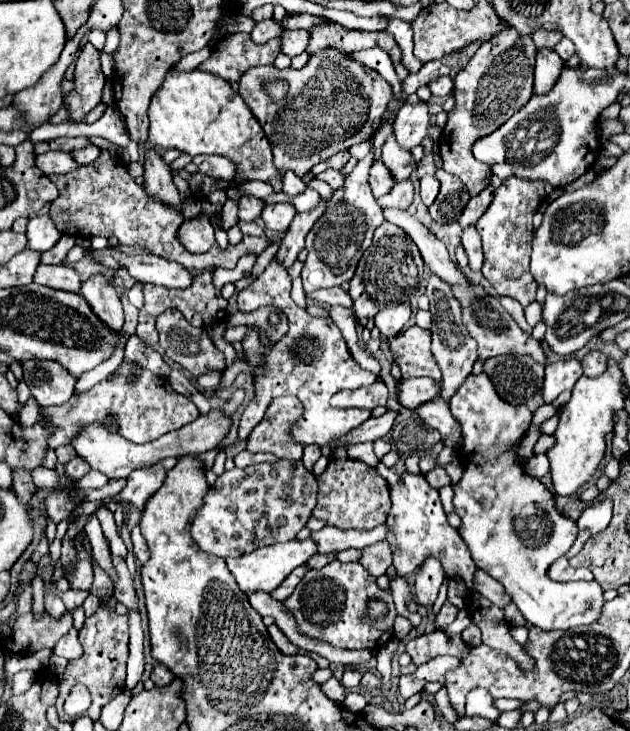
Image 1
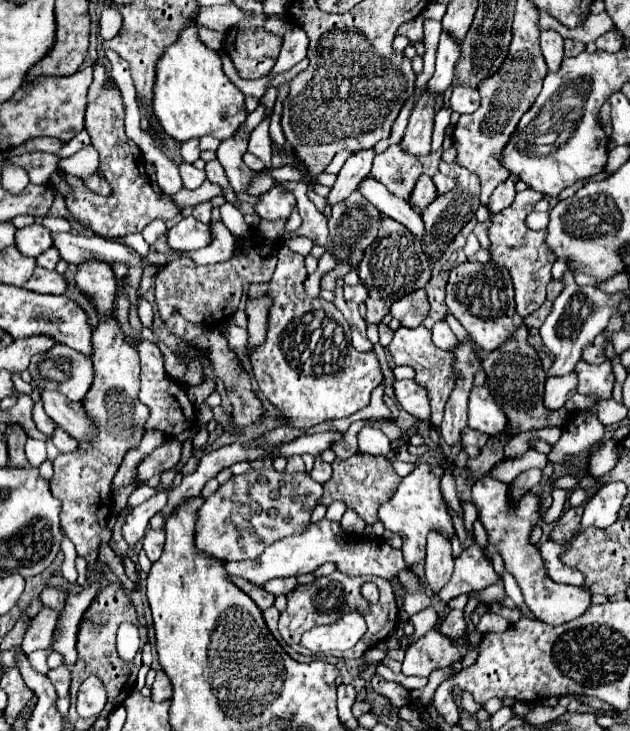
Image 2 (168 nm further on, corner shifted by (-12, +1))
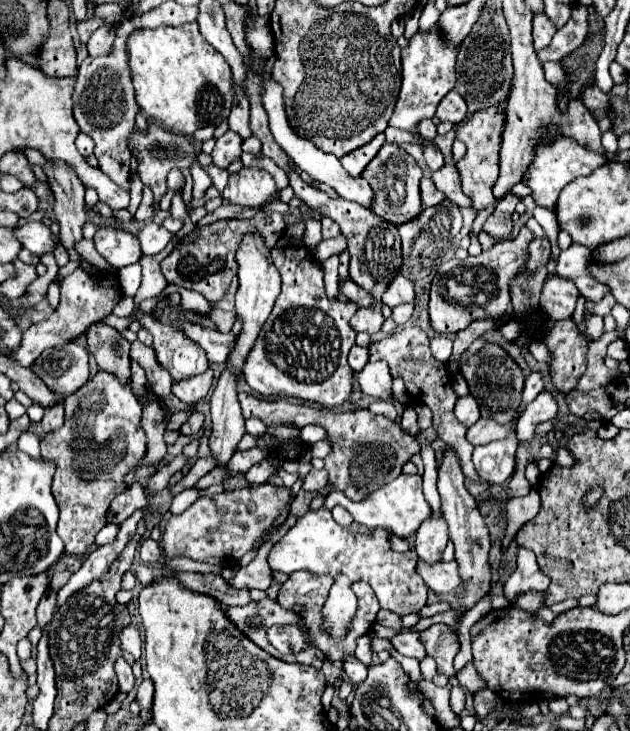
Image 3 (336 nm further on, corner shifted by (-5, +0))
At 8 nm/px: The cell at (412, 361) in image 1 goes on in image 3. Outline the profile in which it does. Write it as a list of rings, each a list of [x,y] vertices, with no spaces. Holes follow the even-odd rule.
[[[399,328],[397,332],[389,334],[387,338],[371,342],[367,348],[369,348],[369,362],[385,360],[389,364],[391,376],[393,378],[395,376],[403,378],[409,396],[413,400],[423,402],[423,404],[427,404],[431,408],[431,412],[433,412],[433,428],[437,430],[441,440],[445,440],[447,444],[453,444],[453,450],[457,452],[463,476],[469,482],[479,482],[479,476],[477,476],[477,472],[473,468],[473,462],[471,462],[473,444],[469,444],[469,440],[465,438],[467,428],[463,424],[459,424],[457,418],[453,416],[453,408],[455,408],[455,402],[457,402],[457,394],[453,392],[453,386],[451,386],[453,376],[449,374],[447,364],[441,364],[431,356],[427,334],[421,328],[403,328],[403,330]]]

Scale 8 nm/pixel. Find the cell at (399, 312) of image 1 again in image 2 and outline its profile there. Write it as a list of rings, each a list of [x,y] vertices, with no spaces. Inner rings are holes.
[[[418,289],[392,305],[392,317],[398,319],[402,327],[418,327],[426,319],[428,311],[430,305],[424,289]]]

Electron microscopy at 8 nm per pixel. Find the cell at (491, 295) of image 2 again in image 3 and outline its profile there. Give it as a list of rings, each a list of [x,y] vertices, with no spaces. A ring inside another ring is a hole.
[[[521,228],[515,240],[497,242],[491,250],[465,260],[449,260],[437,270],[429,290],[429,320],[437,334],[455,334],[465,330],[471,320],[501,316],[509,306],[509,278],[527,264],[527,246],[535,238],[529,228]]]

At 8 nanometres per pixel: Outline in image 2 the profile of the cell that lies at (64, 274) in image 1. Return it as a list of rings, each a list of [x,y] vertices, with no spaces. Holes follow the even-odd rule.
[[[36,267],[32,279],[24,283],[24,289],[36,291],[36,293],[64,293],[68,289],[68,281],[58,271],[48,271],[44,267]]]

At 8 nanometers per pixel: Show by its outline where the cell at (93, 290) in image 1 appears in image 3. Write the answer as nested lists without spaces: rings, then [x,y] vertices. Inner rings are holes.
[[[99,370],[97,376],[93,376],[85,386],[81,386],[73,396],[67,396],[65,402],[65,422],[57,432],[49,432],[41,440],[41,456],[53,458],[57,464],[55,476],[53,476],[53,496],[59,506],[59,524],[57,534],[61,536],[65,544],[65,554],[83,554],[89,546],[95,542],[95,534],[107,524],[105,514],[109,510],[111,500],[127,486],[125,476],[143,464],[145,452],[147,452],[147,436],[141,428],[141,404],[131,392],[131,386],[123,386],[115,376],[109,372]],[[81,456],[93,456],[93,466],[101,464],[101,474],[95,476],[95,480],[81,478],[81,472],[77,470],[77,464],[81,462]]]

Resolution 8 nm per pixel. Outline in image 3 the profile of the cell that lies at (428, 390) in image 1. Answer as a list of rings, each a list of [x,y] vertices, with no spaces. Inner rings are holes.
[[[369,362],[359,374],[357,374],[357,382],[361,392],[379,398],[379,400],[387,400],[393,402],[391,396],[391,374],[389,374],[389,366],[385,362]]]

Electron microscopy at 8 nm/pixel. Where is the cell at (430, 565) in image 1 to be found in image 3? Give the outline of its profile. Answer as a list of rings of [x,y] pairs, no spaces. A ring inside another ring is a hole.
[[[431,512],[427,520],[419,526],[415,534],[415,552],[421,560],[435,564],[441,560],[441,554],[445,550],[449,536],[447,536],[447,524],[443,518],[443,512]]]

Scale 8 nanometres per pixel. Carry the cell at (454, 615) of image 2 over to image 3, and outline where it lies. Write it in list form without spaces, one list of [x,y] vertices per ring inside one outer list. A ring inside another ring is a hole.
[[[433,624],[419,636],[427,654],[435,658],[437,668],[445,672],[445,676],[449,678],[455,676],[453,658],[459,652],[459,642],[457,642],[457,636],[451,632],[451,628],[447,624]]]

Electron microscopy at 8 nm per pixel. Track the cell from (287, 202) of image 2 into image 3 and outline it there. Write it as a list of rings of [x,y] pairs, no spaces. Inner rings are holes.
[[[243,166],[237,174],[229,176],[229,184],[223,190],[223,198],[239,206],[259,206],[269,202],[275,192],[275,180],[269,172]]]

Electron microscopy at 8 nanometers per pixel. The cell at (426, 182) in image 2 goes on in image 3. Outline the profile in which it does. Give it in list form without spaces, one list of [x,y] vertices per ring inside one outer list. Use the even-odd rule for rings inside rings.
[[[423,178],[421,180],[421,200],[423,200],[423,206],[437,206],[445,200],[445,194],[437,192],[431,178]]]

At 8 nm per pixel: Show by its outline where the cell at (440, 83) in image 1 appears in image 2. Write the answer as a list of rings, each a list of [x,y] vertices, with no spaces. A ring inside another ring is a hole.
[[[456,85],[452,89],[452,101],[450,101],[452,111],[474,113],[478,107],[480,107],[480,95],[476,89],[464,87],[464,85]]]

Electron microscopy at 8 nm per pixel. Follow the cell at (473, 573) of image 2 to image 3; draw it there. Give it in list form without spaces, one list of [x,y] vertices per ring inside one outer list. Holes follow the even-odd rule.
[[[417,560],[417,574],[435,594],[449,594],[461,586],[461,576],[455,560],[437,562],[433,566],[425,564],[423,560]]]

